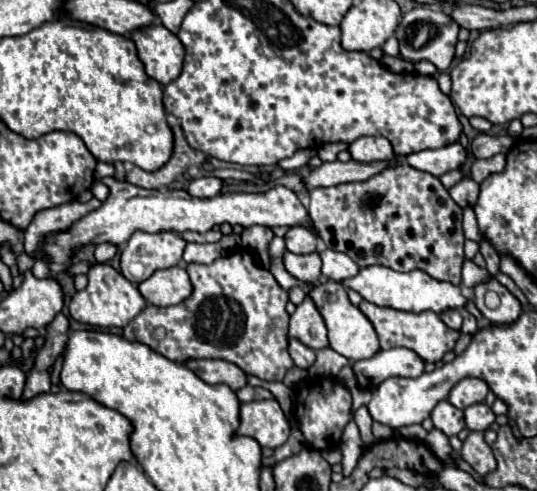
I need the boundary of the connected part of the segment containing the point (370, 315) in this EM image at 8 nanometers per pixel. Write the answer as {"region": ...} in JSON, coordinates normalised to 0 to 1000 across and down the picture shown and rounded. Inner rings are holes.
{"region":[[[682,611],[670,619],[670,631],[682,640],[682,648],[700,668],[704,692],[711,697],[715,713],[749,705],[749,709],[771,713],[790,737],[816,737],[816,733],[823,733],[823,725],[845,709],[845,701],[849,701],[849,692],[857,684],[857,676],[834,668],[819,652],[819,644],[808,640],[808,635],[782,635],[782,640],[749,635],[749,631],[734,631],[734,627],[711,627],[711,623],[700,623],[700,619],[682,615]]]}

